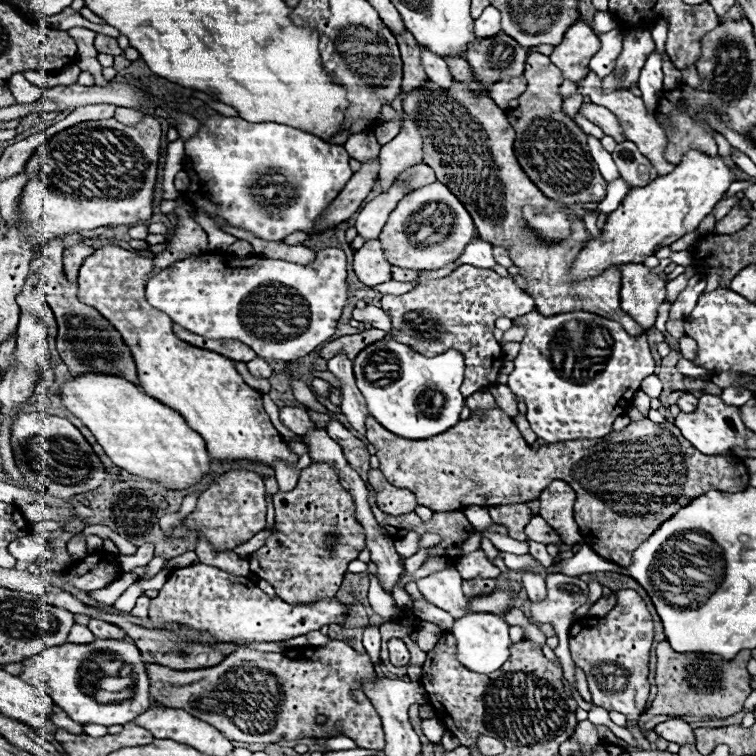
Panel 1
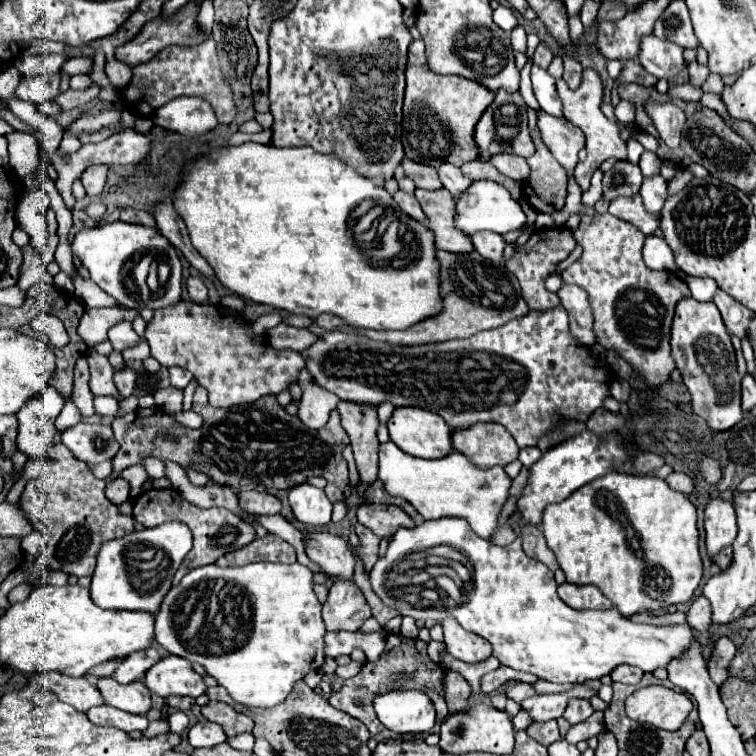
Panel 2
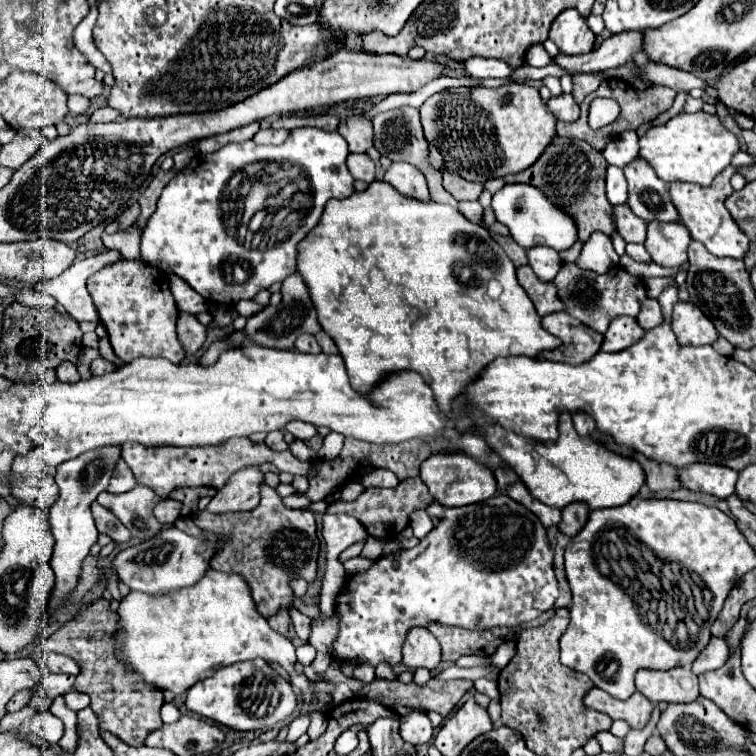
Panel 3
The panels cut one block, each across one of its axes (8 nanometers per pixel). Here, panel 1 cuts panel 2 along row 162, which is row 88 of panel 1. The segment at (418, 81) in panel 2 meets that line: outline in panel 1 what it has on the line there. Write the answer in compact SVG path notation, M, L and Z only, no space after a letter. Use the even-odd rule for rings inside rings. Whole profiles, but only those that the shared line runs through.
M428 80L424 88L404 96L404 112L414 116L420 126L424 138L424 164L428 164L436 172L438 182L446 184L466 206L478 236L494 246L508 248L514 266L518 266L520 276L526 278L526 292L534 298L534 308L542 316L588 310L620 322L632 336L646 332L620 308L620 268L610 268L598 278L570 282L570 264L588 240L580 220L574 218L570 238L556 246L540 244L534 230L526 226L520 212L526 204L550 212L560 210L564 204L546 198L522 172L512 150L514 130L504 112L490 98L472 94L462 82L454 82L450 90L442 90Z

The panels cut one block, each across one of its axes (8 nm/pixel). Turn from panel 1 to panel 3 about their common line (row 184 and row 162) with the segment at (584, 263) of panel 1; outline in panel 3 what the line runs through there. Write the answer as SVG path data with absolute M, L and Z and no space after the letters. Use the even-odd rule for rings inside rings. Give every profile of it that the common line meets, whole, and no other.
M682 112L668 124L646 130L646 134L640 138L638 156L644 158L664 182L694 182L700 186L710 186L714 176L730 164L738 150L740 146L736 136L724 128L718 116L710 116L706 112Z

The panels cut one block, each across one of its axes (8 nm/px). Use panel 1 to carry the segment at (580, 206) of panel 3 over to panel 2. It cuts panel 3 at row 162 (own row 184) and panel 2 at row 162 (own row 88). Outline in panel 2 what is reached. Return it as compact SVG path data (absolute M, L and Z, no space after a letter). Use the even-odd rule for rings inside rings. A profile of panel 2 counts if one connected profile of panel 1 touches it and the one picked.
M532 108L528 110L528 124L530 124L532 140L536 144L536 152L528 160L530 176L526 180L526 194L530 196L530 206L534 210L552 214L562 210L564 206L568 174L542 142L538 130L538 116Z

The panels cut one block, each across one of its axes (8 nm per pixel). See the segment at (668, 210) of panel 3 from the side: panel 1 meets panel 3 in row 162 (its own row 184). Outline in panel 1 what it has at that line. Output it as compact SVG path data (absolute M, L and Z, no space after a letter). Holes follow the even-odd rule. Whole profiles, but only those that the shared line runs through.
M630 140L616 144L616 150L612 152L612 156L614 156L614 162L616 162L618 170L620 170L620 176L630 186L640 188L644 184L650 184L658 176L656 168L650 164L650 160L644 158L638 152L636 144L632 144Z

